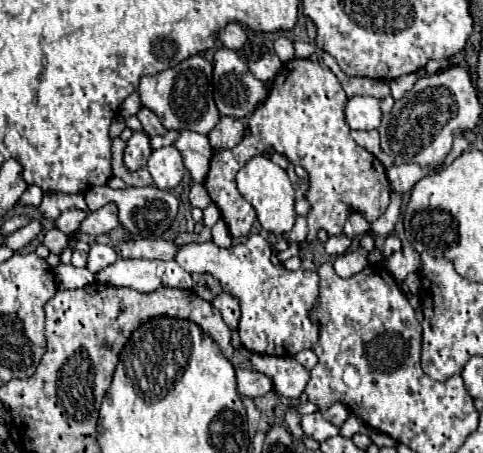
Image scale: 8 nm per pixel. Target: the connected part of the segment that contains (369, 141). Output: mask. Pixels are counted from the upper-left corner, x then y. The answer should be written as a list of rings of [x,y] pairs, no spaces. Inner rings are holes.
[[[377,130],[372,131],[350,131],[350,135],[355,142],[368,152],[377,156],[381,153],[380,136]]]

